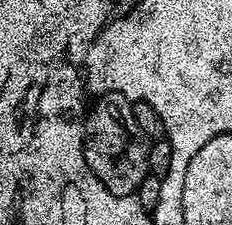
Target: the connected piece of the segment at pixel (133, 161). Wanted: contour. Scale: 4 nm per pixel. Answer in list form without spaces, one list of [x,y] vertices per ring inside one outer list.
[[[101,94],[97,101],[90,107],[83,123],[83,155],[89,168],[109,188],[111,194],[131,196],[136,193],[138,186],[148,176],[147,152],[149,139],[138,127],[137,120],[131,111],[132,103],[123,94]]]

